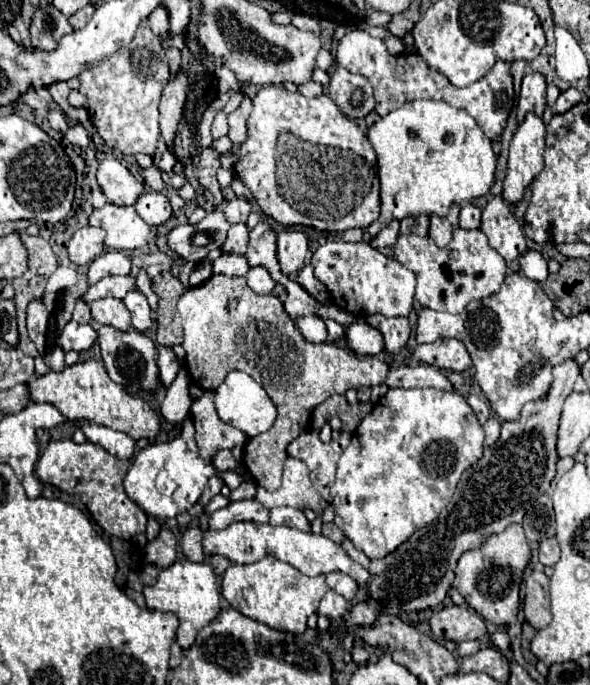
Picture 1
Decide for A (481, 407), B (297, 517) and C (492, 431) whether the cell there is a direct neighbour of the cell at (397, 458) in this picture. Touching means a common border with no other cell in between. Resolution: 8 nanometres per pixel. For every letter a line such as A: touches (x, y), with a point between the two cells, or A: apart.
A: touches (473, 410)
B: apart
C: touches (483, 435)

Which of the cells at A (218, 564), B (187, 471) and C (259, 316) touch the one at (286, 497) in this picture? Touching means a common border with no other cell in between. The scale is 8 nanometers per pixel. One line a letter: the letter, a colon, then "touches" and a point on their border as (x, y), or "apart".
A: apart
B: apart
C: touches (280, 482)

